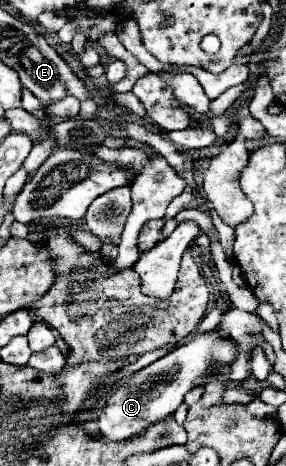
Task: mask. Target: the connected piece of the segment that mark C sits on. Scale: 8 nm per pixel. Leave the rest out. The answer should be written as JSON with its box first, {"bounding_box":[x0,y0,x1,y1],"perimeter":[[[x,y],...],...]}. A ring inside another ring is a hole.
{"bounding_box":[97,330,237,442],"perimeter":[[[217,330],[207,334],[195,334],[193,340],[189,340],[187,344],[181,344],[179,348],[175,348],[161,360],[149,364],[147,368],[135,372],[109,394],[97,418],[99,434],[111,442],[123,442],[139,436],[149,426],[165,420],[183,404],[183,396],[191,388],[209,382],[209,364],[213,360],[231,364],[235,360],[235,350],[237,346],[221,338]]]}

